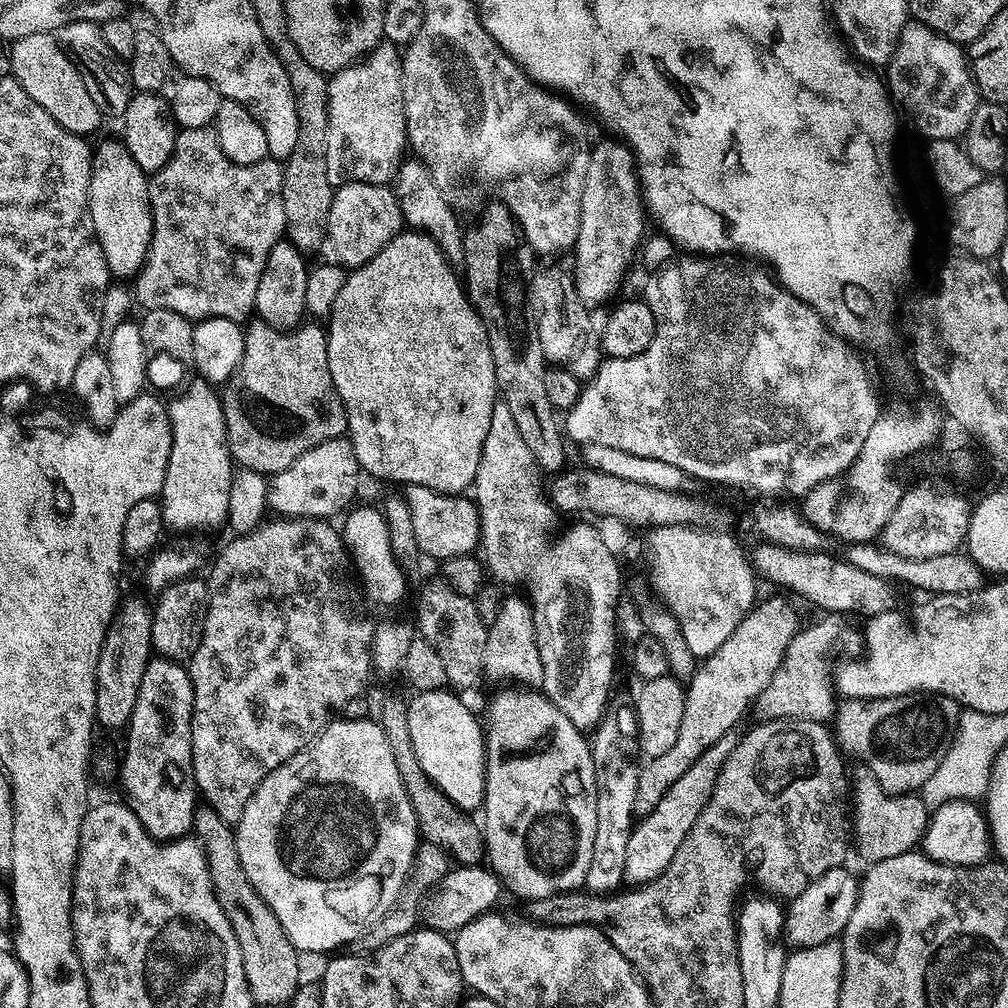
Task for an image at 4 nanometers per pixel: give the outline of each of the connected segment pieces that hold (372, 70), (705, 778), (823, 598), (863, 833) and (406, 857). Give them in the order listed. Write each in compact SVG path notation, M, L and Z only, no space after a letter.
M382 42L369 58L352 64L341 72L331 73L328 82L328 134L326 140L326 174L333 189L350 182L387 185L395 181L408 143L408 123L404 113L402 52L395 44Z
M735 731L728 732L718 742L714 742L700 758L672 786L662 794L662 800L646 815L639 817L633 827L626 847L626 864L624 879L629 885L649 884L658 874L670 866L670 858L674 858L678 846L682 846L682 838L690 834L690 826L698 822L698 814L710 802L710 794L714 794L714 786L718 782L718 774L726 762L726 758L734 750L738 736Z
M761 543L760 551L753 553L753 567L764 581L790 588L794 593L806 598L816 607L828 612L852 612L863 618L888 613L896 607L897 587L891 582L870 575L840 558L837 560L826 554L827 551L800 552L786 547Z
M857 767L850 784L850 828L854 833L854 848L869 865L886 858L898 858L898 854L913 851L923 839L928 828L930 809L916 794L896 796L882 790L878 778L868 768Z
M337 718L327 724L308 747L262 778L234 831L238 858L250 886L274 910L274 918L282 922L286 938L300 954L332 954L351 940L359 941L363 932L396 904L416 863L416 849L422 843L414 806L410 806L406 786L402 786L402 774L398 774L390 742L386 742L382 726L372 718Z

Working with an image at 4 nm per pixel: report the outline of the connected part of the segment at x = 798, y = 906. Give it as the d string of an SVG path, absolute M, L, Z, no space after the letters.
M841 866L834 870L826 870L826 874L822 874L822 878L818 878L814 882L810 882L810 886L806 886L806 890L802 890L802 894L791 897L789 904L792 905L787 905L784 913L784 936L789 945L792 943L793 949L818 946L822 942L837 939L843 933L846 922L850 922L850 914L854 914L856 899L860 897L860 880L858 876L847 872L846 869L847 867Z

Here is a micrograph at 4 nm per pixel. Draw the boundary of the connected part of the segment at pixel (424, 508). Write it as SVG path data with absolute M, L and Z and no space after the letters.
M409 484L402 495L410 506L410 518L414 518L414 538L426 557L449 562L458 556L471 556L480 542L480 512L467 495L435 492L426 486Z

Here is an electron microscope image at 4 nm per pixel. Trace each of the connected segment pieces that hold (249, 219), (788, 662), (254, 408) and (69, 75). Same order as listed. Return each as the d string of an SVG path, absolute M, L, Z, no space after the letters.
M211 127L180 128L170 162L151 173L148 182L152 241L148 259L134 277L135 303L144 310L174 310L174 314L182 314L193 322L214 318L247 321L256 307L258 281L262 279L262 270L266 270L266 258L270 258L270 250L286 236L283 181L281 161L269 158L257 164L230 162Z
M820 620L817 624L801 627L797 631L796 638L792 645L788 647L788 652L784 655L784 661L778 666L770 686L758 701L761 717L770 720L818 720L828 722L837 715L838 691L834 683L834 664L828 661L828 655L832 652L832 647L836 644L836 628L828 620Z
M256 318L244 328L240 365L222 388L228 448L241 468L256 464L259 472L275 474L306 450L347 433L346 410L330 378L327 331L308 323L285 330Z
M53 33L29 34L27 38L11 41L10 57L12 61L11 79L20 84L22 90L26 90L26 94L30 94L30 98L34 98L34 102L38 102L38 106L42 106L42 110L46 110L46 114L50 114L50 118L58 122L58 126L62 126L67 132L73 132L76 136L91 137L91 132L99 126L100 120L102 121L102 114L94 98L90 98L86 85L82 83L82 74L74 70L74 62L70 62L70 58L61 50Z

